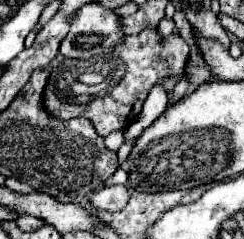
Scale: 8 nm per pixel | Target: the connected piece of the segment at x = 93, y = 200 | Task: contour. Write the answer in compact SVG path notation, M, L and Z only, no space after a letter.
M125 185L101 187L89 195L89 203L95 211L119 211L127 205L131 191Z

